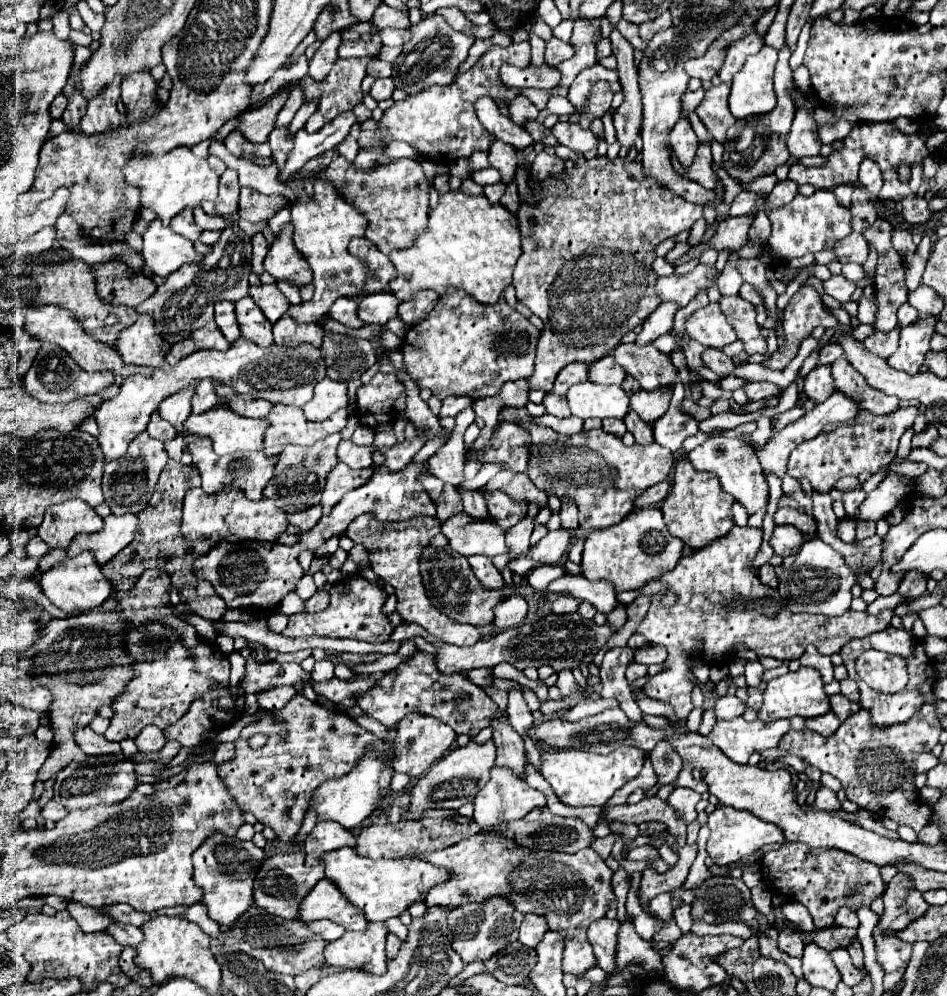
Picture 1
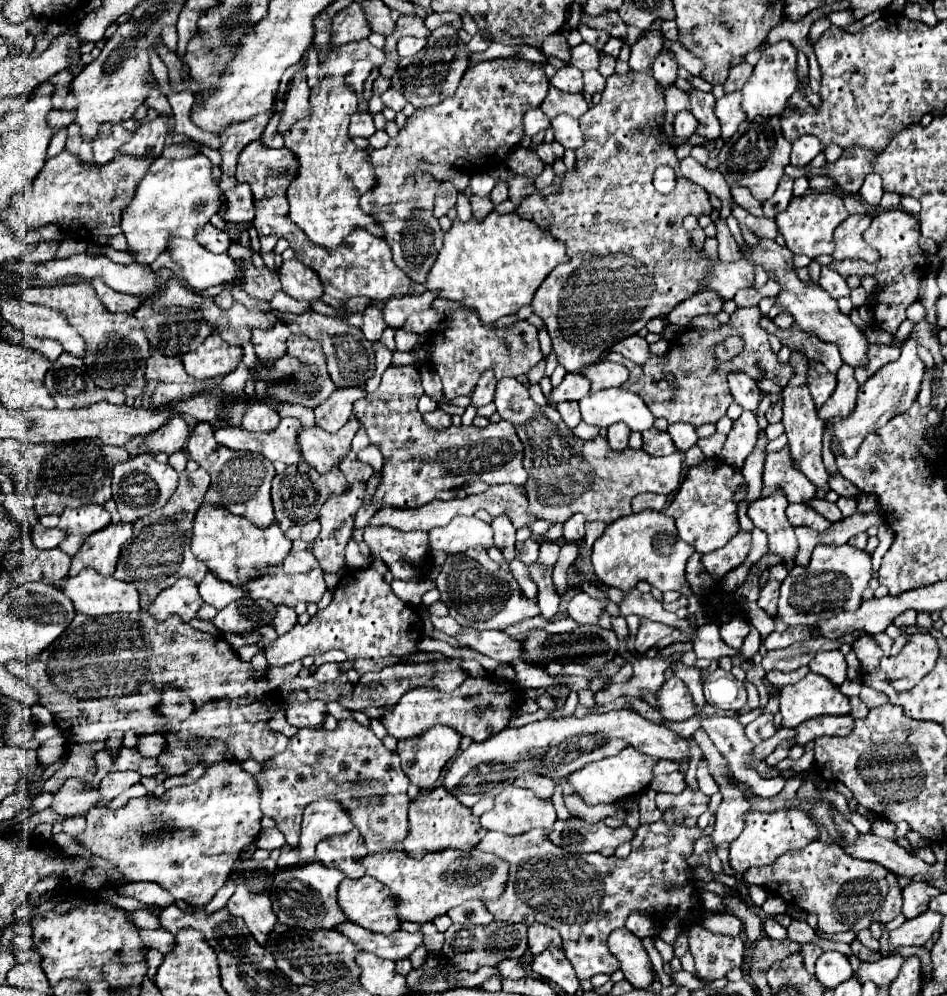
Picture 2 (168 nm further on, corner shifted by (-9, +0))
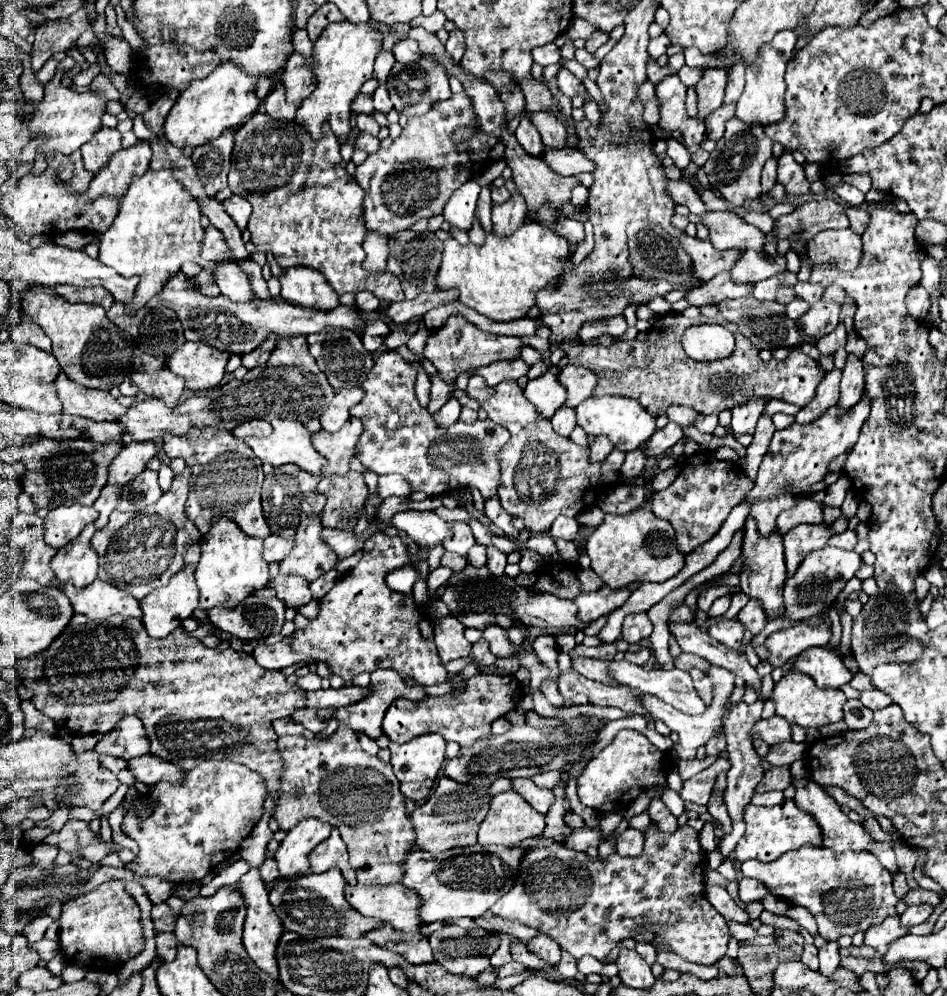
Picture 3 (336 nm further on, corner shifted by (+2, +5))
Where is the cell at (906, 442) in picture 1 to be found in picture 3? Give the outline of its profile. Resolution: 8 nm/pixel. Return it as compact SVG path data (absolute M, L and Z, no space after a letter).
M920 285L912 287L908 291L908 297L906 297L906 305L908 305L908 317L916 319L916 321L922 321L930 309L930 297L926 293L926 289L922 289Z

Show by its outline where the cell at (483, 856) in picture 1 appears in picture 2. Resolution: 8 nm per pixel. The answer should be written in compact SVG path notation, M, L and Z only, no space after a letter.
M665 818L653 824L643 824L637 828L637 836L633 844L633 850L627 858L619 860L615 856L601 856L601 854L571 854L565 852L563 848L555 846L545 830L529 830L527 834L519 836L509 836L509 834L499 834L499 832L487 832L485 840L479 844L479 850L493 852L499 858L507 860L511 864L509 870L509 882L503 892L503 898L495 902L485 902L487 910L495 916L495 920L501 922L523 922L523 924L533 924L533 922L543 922L559 930L563 944L565 944L565 954L571 960L577 978L579 980L589 980L595 974L613 974L621 968L621 962L609 952L607 948L607 938L613 930L623 928L625 920L633 912L643 912L653 916L657 924L663 924L667 918L679 920L679 924L687 930L689 951L694 959L695 968L699 972L701 980L719 980L725 978L725 974L731 968L739 968L743 964L743 952L745 944L737 936L723 936L723 934L713 934L703 926L703 904L701 904L701 892L697 884L693 884L687 876L685 870L687 858L693 854L695 840L701 836L701 828L685 828L677 824L667 824Z

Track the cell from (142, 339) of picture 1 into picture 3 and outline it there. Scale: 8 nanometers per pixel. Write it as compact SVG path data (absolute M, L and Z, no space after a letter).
M168 367L156 373L136 373L134 383L140 387L142 393L162 399L168 407L178 405L180 395L184 391L184 379L176 377Z

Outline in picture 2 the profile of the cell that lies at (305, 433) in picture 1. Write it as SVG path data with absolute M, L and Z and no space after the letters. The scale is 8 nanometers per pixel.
M351 418L339 432L329 434L319 426L301 428L299 448L303 460L311 464L319 474L327 474L347 456L351 450L351 440L359 430L359 420Z

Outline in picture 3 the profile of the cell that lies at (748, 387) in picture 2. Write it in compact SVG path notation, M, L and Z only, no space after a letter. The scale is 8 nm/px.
M754 397L750 403L746 405L736 405L732 409L732 431L734 435L740 435L740 433L754 433L754 427L756 427L756 421L758 417L762 415L764 411L764 405L766 401L762 397Z

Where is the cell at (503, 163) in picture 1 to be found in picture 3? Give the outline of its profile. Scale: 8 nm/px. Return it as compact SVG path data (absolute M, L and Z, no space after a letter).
M516 191L508 201L492 207L492 223L498 235L510 235L526 221L526 201Z

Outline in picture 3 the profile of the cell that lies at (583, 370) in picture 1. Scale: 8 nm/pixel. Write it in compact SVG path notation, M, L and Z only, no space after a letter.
M546 371L538 379L530 379L524 389L524 395L546 419L550 419L556 409L562 407L566 401L566 389L564 385L560 385L560 381L556 381L556 375L552 371Z

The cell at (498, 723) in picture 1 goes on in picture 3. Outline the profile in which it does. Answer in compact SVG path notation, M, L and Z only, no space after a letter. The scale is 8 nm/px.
M514 779L512 781L512 789L516 793L520 793L536 811L540 813L546 813L550 807L552 807L552 801L554 801L554 793L550 789L542 789L542 787L536 787L532 779Z

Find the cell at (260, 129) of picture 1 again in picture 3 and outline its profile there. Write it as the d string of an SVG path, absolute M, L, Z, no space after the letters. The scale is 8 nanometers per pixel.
M292 53L288 57L288 63L282 73L282 85L286 89L286 101L288 103L302 103L314 89L310 73L310 59L304 59L298 53Z

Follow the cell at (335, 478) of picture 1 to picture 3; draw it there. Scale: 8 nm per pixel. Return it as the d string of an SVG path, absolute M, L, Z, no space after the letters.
M322 513L316 517L304 517L296 531L296 543L290 555L280 563L280 571L288 575L300 575L306 581L314 581L320 575L336 567L336 553L324 545L320 533L324 531Z

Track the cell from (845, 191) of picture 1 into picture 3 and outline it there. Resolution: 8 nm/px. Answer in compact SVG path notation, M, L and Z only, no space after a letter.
M848 207L846 215L850 219L852 231L856 231L856 233L862 235L864 229L866 229L866 223L868 223L868 211L866 209L858 209L858 207Z

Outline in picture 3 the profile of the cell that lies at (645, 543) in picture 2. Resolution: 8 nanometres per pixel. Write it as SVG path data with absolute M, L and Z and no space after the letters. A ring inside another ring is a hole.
M644 507L626 515L606 515L602 525L586 541L586 555L592 559L592 569L596 575L612 589L622 589L634 581L662 583L684 567L684 557L670 541L672 535L672 525L664 519L658 519ZM660 531L666 535L662 537Z

